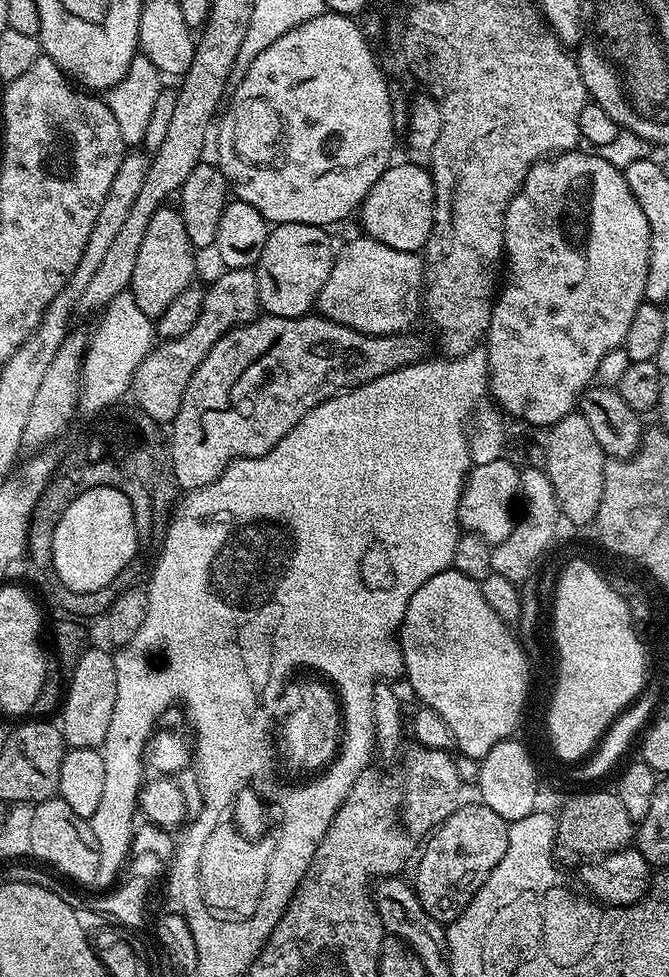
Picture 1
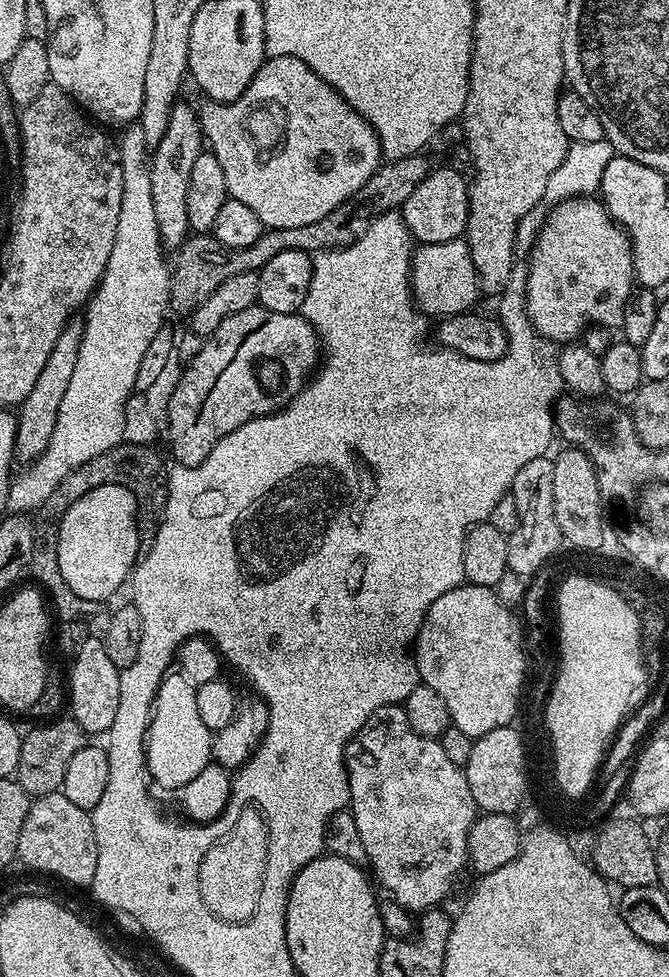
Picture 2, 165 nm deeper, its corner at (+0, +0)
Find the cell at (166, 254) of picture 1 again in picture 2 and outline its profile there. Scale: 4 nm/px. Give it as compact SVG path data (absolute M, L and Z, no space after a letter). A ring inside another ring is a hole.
M178 102L172 107L169 125L162 134L162 142L150 156L148 173L150 190L154 197L154 214L158 217L158 234L165 249L179 249L190 236L186 214L186 193L190 191L190 166L205 151L206 137L201 121L196 121L196 112L190 105Z

